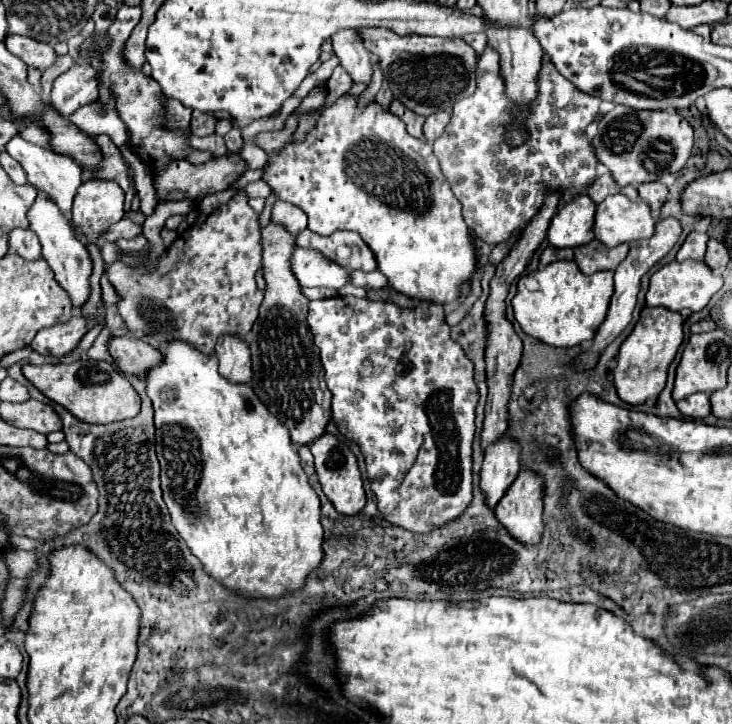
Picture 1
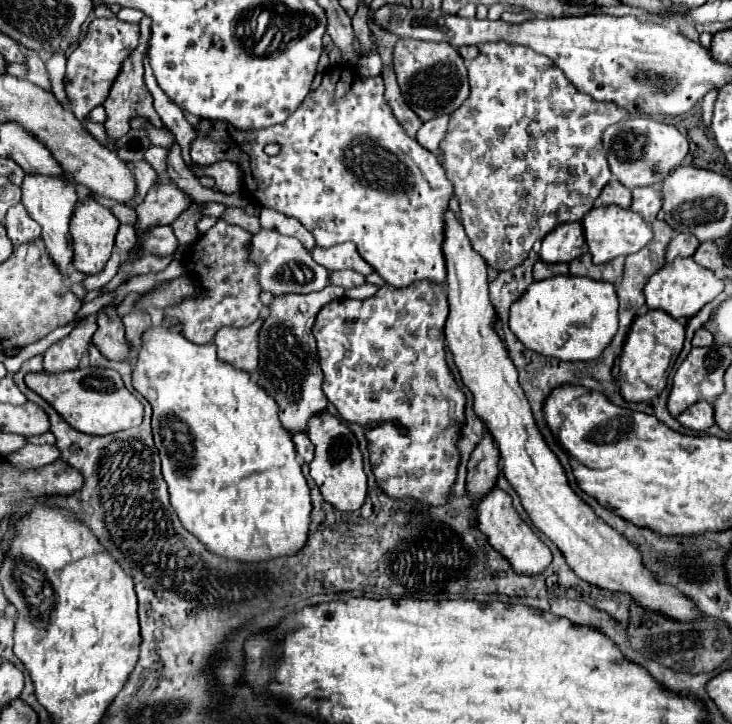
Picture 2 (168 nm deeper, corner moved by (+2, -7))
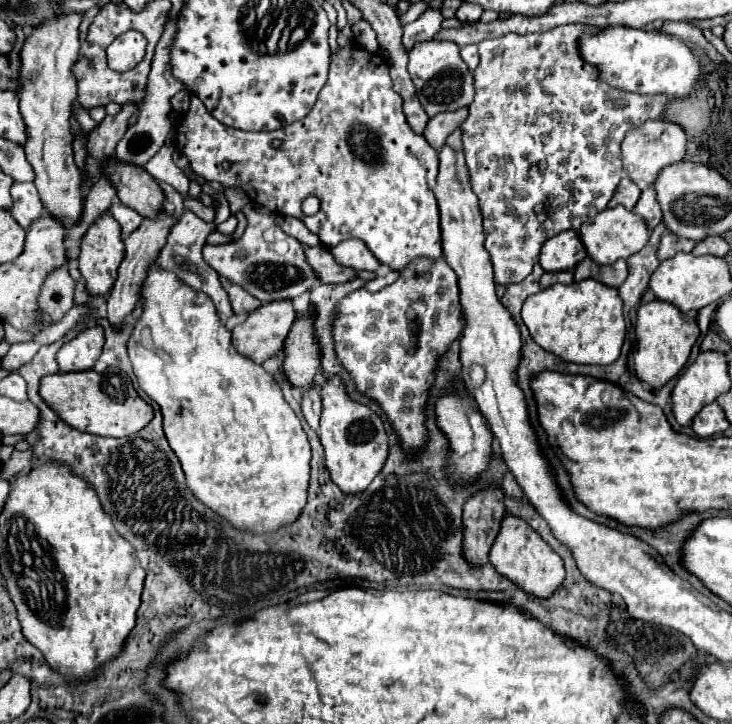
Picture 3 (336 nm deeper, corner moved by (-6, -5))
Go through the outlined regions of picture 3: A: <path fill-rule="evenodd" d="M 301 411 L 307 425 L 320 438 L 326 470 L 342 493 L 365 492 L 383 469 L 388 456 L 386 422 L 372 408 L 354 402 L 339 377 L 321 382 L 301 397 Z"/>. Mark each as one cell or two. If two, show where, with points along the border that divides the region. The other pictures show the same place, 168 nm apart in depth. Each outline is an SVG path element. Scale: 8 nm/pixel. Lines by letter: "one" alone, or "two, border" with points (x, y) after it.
A: two, border (320, 386), (321, 408), (317, 431)

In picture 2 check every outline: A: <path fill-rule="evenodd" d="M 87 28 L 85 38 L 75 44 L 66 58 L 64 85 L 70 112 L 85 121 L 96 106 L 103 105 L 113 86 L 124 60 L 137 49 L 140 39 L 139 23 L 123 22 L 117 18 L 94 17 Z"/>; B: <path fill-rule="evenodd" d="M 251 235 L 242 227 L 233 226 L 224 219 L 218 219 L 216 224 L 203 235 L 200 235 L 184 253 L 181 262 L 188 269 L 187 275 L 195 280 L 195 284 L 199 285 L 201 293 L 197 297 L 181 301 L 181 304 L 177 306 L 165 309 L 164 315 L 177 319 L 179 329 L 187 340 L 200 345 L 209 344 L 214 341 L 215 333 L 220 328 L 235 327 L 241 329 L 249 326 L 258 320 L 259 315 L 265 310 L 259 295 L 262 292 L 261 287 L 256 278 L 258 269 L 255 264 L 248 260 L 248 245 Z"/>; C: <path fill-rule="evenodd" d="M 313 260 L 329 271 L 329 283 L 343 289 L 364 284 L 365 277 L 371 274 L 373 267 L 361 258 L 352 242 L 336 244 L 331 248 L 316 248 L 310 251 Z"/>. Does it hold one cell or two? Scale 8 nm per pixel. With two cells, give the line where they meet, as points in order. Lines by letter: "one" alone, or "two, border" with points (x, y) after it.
A: one
B: one
C: two, border (329, 271), (349, 268), (358, 271), (364, 277)

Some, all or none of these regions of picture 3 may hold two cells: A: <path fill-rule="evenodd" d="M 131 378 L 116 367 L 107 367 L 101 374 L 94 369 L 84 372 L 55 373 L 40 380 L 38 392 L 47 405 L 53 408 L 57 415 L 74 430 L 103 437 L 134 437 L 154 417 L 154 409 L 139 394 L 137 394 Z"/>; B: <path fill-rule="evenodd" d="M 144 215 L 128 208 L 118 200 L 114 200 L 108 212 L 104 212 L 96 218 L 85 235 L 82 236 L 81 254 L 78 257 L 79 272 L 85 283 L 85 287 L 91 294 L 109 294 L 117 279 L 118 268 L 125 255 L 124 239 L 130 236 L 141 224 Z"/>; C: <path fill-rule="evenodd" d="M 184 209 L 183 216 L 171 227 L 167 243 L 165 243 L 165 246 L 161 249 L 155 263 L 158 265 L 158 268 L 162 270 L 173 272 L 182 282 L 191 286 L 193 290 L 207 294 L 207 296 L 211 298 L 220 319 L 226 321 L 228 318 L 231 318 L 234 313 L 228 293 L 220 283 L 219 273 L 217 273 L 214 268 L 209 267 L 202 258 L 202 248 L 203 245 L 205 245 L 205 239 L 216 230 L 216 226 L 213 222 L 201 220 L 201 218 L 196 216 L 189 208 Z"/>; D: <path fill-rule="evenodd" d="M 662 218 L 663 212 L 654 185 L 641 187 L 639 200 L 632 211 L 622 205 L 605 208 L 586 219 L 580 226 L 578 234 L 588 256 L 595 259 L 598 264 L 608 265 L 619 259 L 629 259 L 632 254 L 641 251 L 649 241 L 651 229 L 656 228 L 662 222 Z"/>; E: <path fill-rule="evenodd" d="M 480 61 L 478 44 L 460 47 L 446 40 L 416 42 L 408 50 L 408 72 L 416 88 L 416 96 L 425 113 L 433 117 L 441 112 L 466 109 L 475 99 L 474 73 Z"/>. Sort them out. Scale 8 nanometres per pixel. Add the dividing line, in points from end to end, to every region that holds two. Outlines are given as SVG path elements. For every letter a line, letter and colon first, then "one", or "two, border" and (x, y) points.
A: one
B: two, border (108, 210), (118, 223), (123, 239)
C: one
D: two, border (632, 212), (636, 212), (650, 230)
E: two, border (460, 47), (460, 57), (472, 72)

